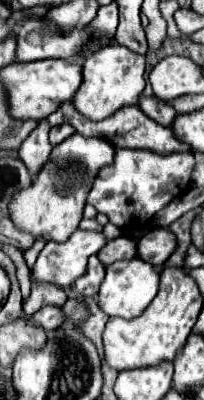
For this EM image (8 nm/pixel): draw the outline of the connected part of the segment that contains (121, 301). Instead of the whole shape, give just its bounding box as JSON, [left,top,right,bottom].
[99,258,159,318]

